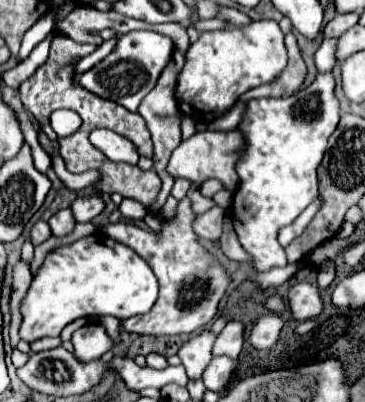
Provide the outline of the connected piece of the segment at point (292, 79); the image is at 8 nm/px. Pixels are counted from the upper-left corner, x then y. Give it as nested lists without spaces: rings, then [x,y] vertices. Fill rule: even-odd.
[[[292,33],[285,36],[284,42],[288,51],[288,66],[284,74],[280,76],[280,80],[274,84],[265,84],[247,91],[239,97],[238,102],[262,97],[282,98],[282,96],[292,96],[300,90],[304,76],[306,76],[306,64],[300,56],[296,37]]]

